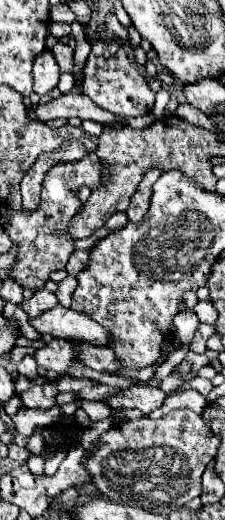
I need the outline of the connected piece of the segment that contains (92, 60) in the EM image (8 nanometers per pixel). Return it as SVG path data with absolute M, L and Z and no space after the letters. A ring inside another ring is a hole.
M82 24L82 28L92 44L92 52L84 66L84 74L86 74L84 94L90 96L98 106L102 106L114 114L122 114L122 116L148 114L154 106L154 92L148 88L138 64L128 56L128 52L124 50L122 44L92 38L88 32L88 24Z

